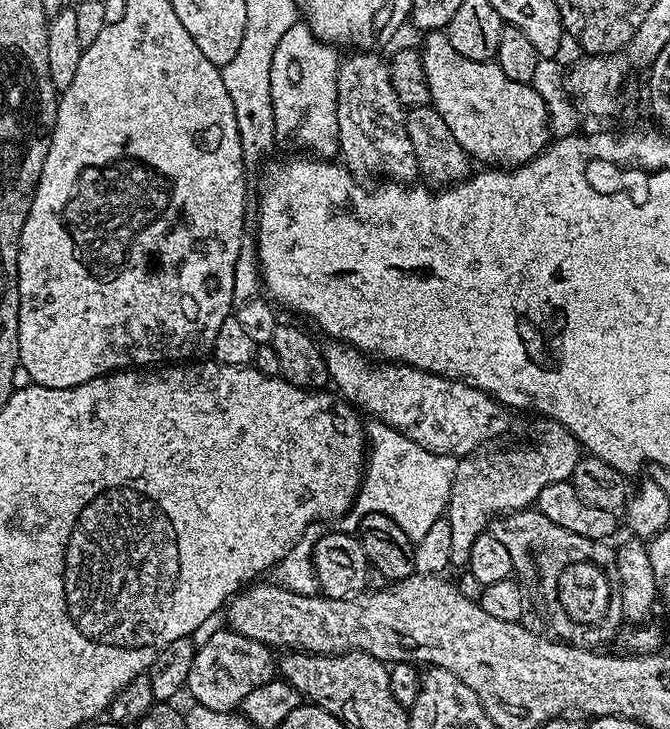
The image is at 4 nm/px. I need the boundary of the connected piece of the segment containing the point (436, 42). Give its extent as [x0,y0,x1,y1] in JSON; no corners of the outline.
[420,31,550,166]

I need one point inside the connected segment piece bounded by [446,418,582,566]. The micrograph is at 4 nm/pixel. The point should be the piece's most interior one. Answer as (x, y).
(485, 486)

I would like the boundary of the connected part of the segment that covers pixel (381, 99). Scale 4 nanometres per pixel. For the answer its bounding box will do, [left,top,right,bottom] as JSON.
[338,50,419,183]

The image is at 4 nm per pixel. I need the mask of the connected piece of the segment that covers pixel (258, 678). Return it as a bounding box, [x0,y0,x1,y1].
[186,630,274,713]

